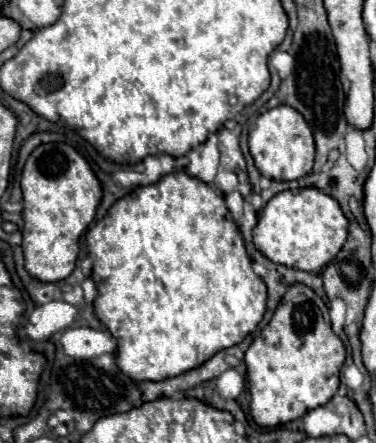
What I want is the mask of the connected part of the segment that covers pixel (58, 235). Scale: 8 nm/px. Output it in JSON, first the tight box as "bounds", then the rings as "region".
{"bounds":[20,144,102,282],"region":[[[42,144],[28,156],[20,186],[24,196],[24,268],[40,282],[64,280],[74,270],[78,240],[96,216],[96,206],[102,198],[100,182],[70,144]]]}

